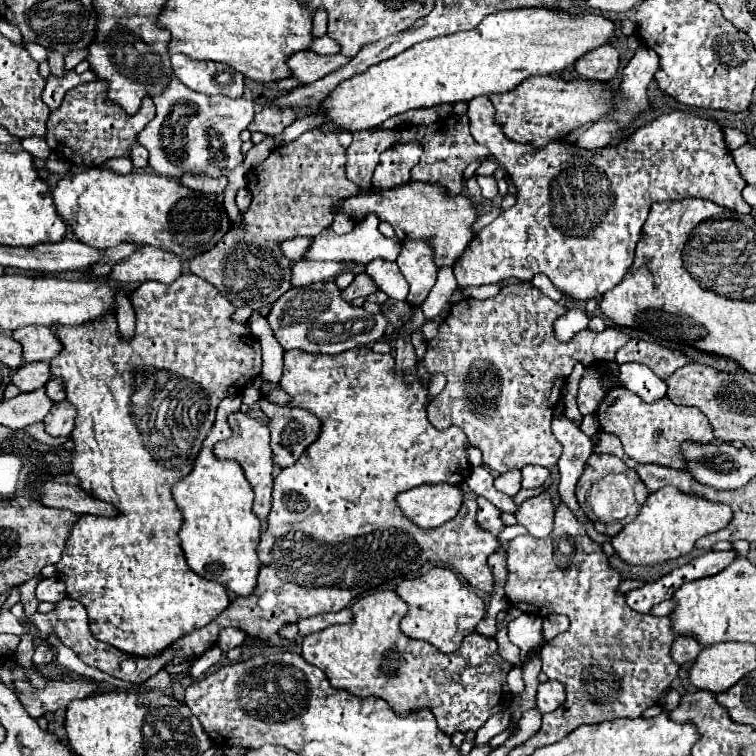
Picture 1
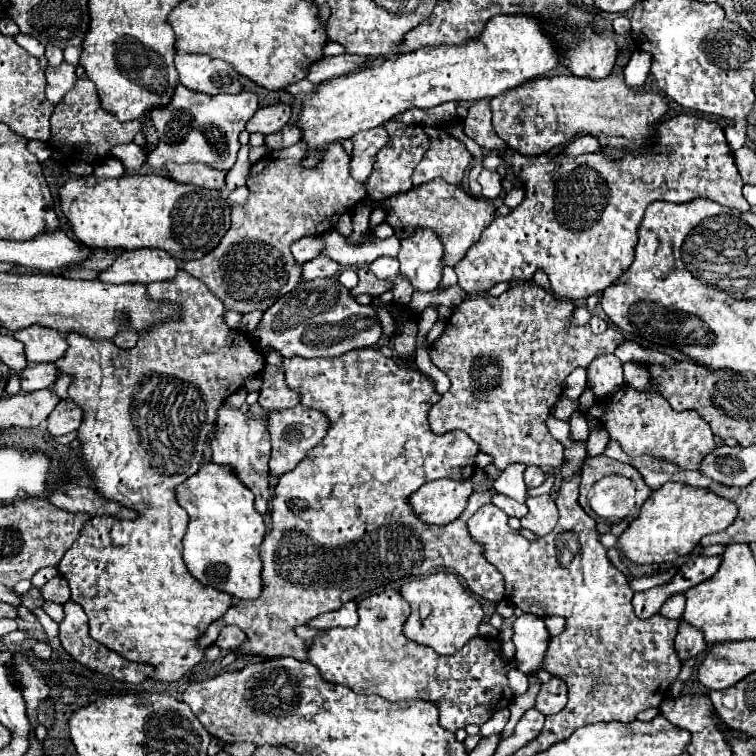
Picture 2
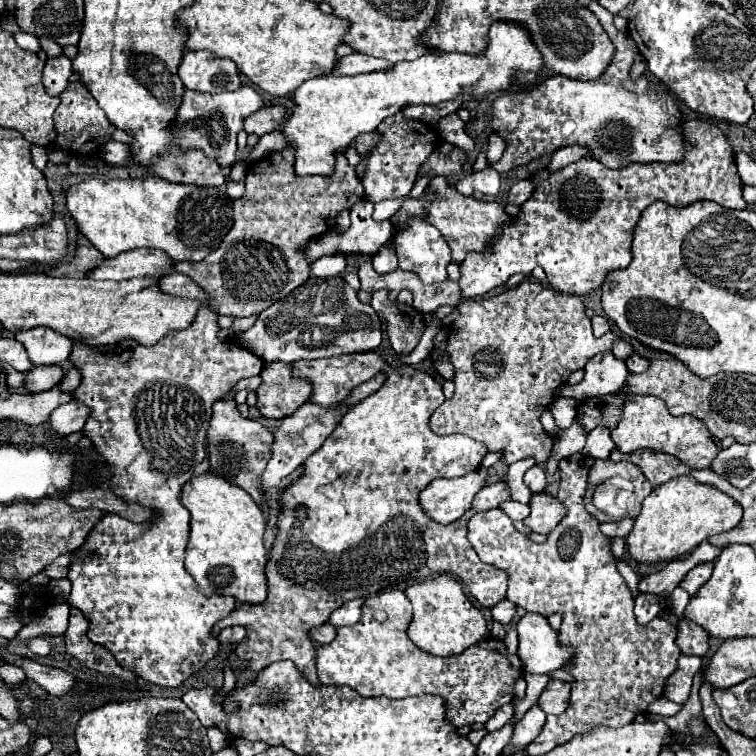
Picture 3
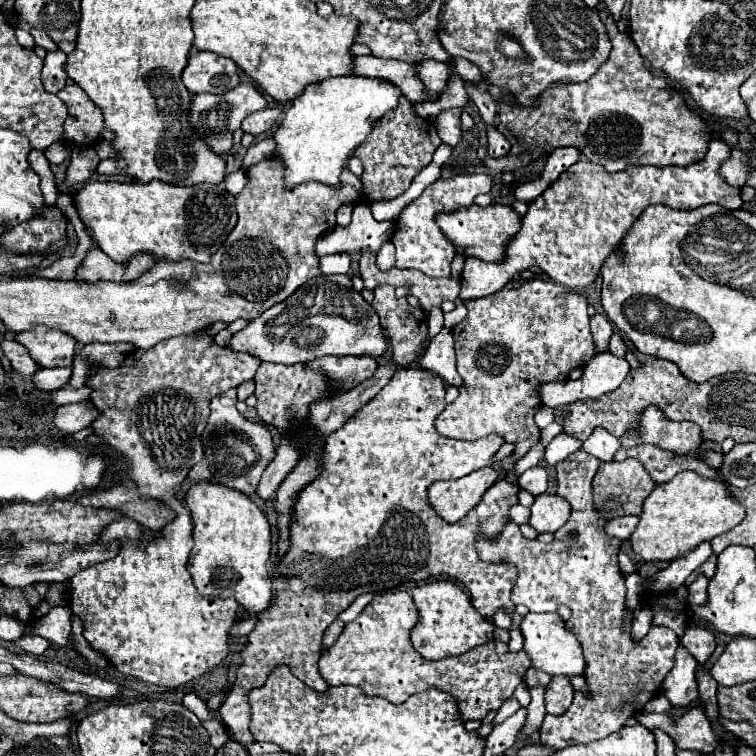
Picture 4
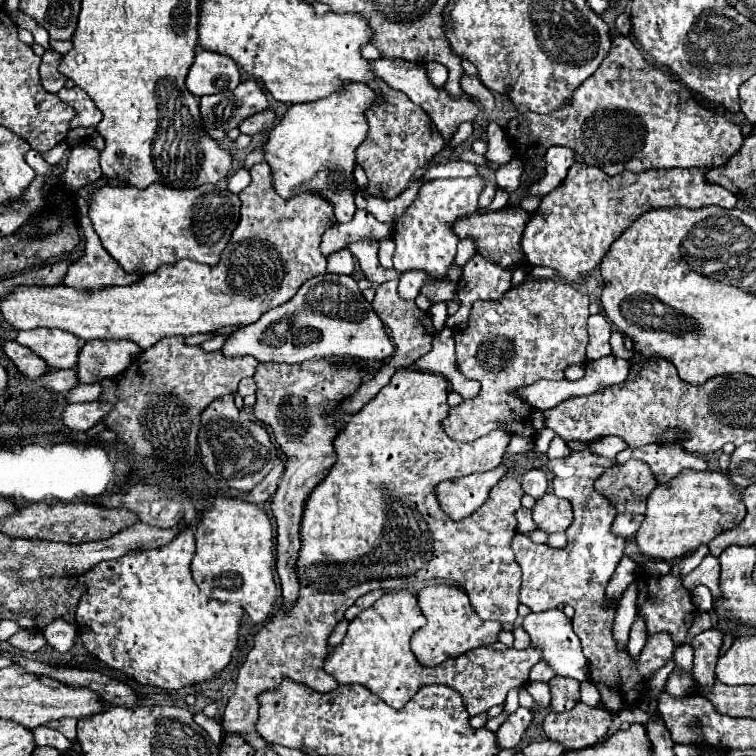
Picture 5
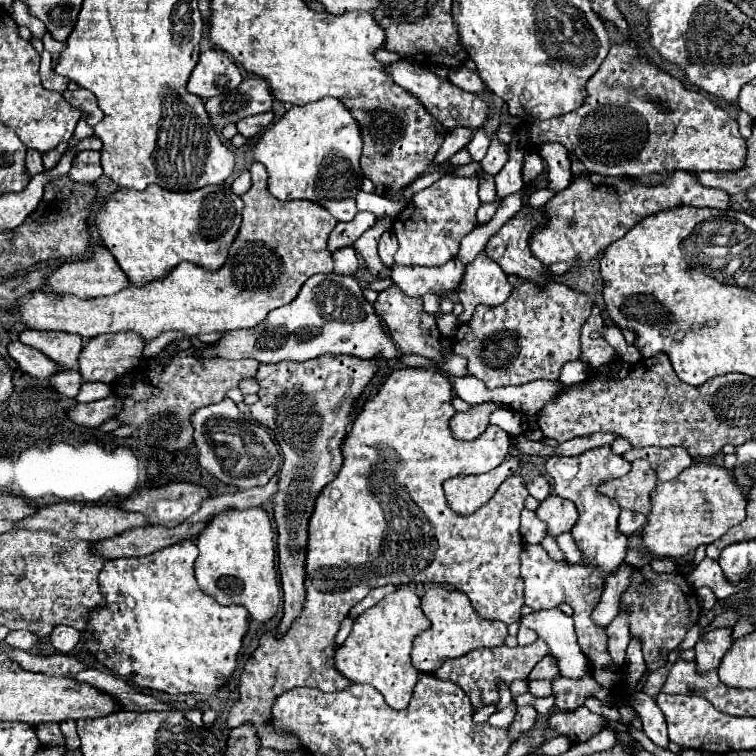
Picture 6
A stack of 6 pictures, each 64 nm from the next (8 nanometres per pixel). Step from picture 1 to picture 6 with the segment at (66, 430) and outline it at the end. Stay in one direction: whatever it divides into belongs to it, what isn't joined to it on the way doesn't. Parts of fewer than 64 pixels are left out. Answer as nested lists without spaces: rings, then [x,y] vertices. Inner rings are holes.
[[[108,396],[90,404],[76,404],[70,412],[68,418],[84,428],[98,428],[102,422],[110,420],[116,416],[116,412],[120,412],[122,404],[116,396]]]

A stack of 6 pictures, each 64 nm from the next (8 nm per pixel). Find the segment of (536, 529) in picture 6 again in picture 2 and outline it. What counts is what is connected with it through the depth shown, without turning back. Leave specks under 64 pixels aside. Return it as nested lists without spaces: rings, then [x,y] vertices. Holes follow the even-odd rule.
[[[492,494],[492,504],[498,506],[500,510],[504,510],[508,516],[514,516],[514,518],[522,518],[524,512],[526,512],[526,506],[504,496],[504,494]]]

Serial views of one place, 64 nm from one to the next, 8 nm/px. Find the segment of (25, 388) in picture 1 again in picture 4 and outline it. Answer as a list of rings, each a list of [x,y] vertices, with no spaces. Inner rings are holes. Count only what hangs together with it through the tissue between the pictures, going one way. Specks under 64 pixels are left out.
[[[40,368],[34,376],[32,382],[38,390],[42,392],[52,392],[68,384],[72,370],[70,368]]]

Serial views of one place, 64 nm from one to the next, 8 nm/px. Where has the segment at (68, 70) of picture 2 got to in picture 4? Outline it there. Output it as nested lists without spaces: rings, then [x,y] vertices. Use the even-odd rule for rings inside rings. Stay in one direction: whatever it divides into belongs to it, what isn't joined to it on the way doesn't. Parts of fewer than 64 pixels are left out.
[[[62,50],[48,52],[44,58],[44,68],[42,68],[42,84],[46,92],[58,94],[66,86],[66,54]]]

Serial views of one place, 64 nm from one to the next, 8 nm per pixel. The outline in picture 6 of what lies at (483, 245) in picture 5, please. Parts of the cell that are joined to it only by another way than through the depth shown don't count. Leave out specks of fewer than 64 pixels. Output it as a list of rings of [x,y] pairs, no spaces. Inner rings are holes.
[[[522,206],[522,210],[512,216],[510,220],[506,220],[502,224],[502,228],[488,240],[484,252],[488,254],[488,258],[492,258],[494,262],[500,264],[500,268],[506,272],[506,274],[516,274],[520,278],[526,278],[526,280],[532,280],[532,282],[540,282],[540,284],[546,284],[550,280],[550,274],[546,270],[544,264],[540,264],[540,260],[536,260],[528,248],[528,236],[532,232],[532,228],[544,224],[544,210],[534,210],[530,206]]]

